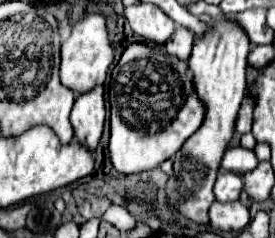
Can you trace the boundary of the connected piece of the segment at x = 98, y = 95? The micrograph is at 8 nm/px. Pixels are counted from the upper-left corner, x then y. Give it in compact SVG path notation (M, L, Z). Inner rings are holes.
M95 86L93 90L79 94L73 104L71 124L75 130L75 138L81 144L89 146L89 150L95 150L103 132L103 122L105 122L103 86Z

